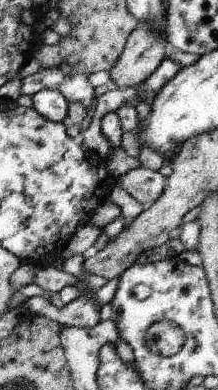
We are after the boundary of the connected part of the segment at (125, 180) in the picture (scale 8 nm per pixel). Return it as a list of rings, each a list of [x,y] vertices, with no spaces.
[[[142,166],[128,170],[118,178],[109,178],[110,188],[118,186],[132,196],[136,202],[146,208],[153,203],[163,191],[162,175]]]

